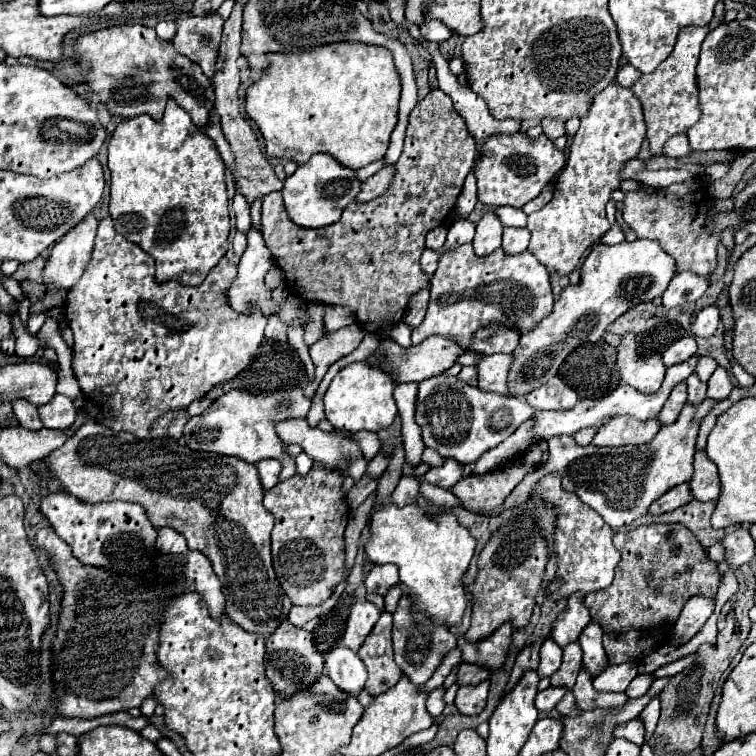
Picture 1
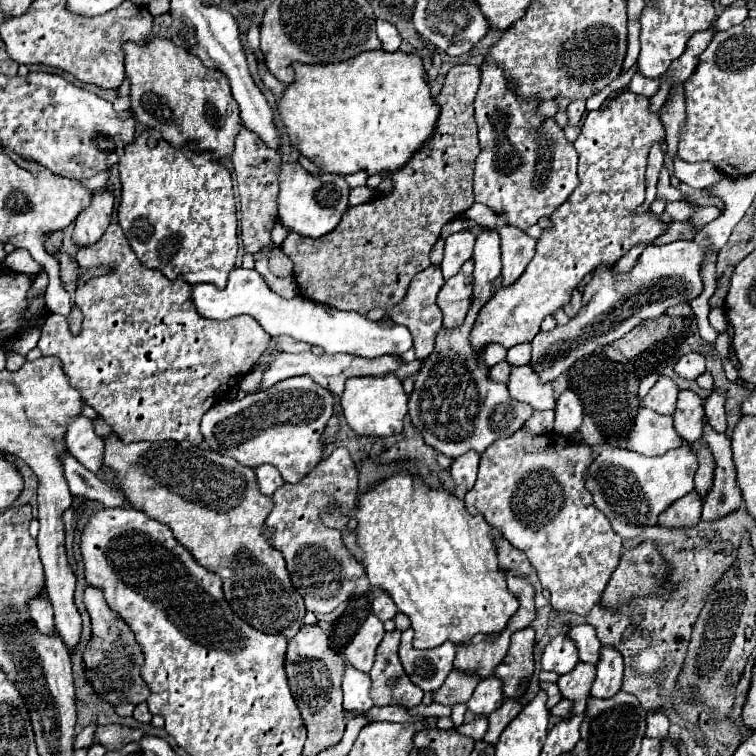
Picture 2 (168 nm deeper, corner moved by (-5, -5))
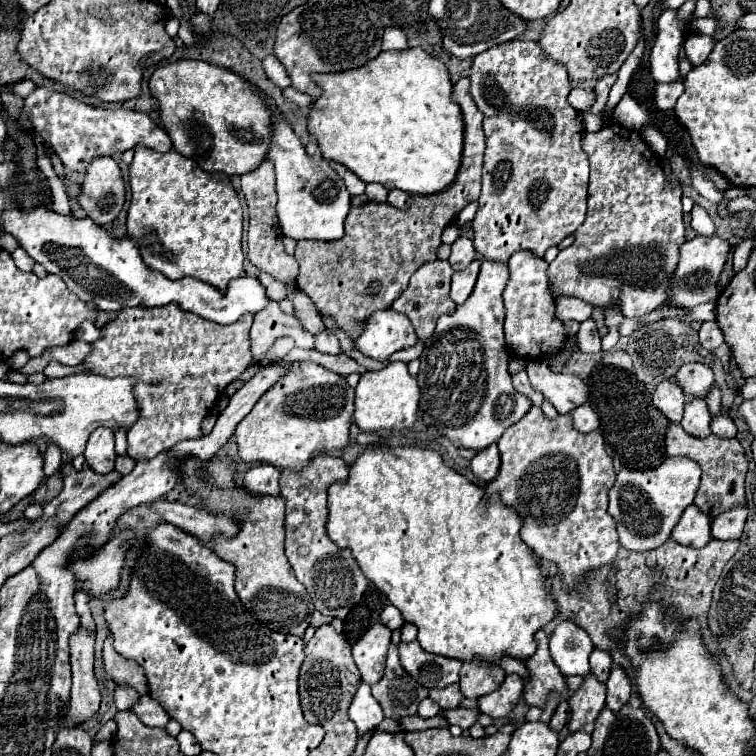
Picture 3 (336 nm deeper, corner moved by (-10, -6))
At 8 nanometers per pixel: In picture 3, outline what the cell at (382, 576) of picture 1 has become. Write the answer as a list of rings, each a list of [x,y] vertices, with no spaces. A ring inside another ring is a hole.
[[[386,605],[384,611],[380,613],[380,621],[390,627],[390,629],[400,629],[404,623],[404,617],[400,615],[400,611],[394,605]]]

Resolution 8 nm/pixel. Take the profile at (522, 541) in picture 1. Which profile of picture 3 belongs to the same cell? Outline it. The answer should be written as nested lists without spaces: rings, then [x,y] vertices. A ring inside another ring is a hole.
[[[480,659],[464,661],[460,671],[460,691],[464,697],[478,699],[480,695],[496,691],[504,677],[504,669],[496,663],[486,663]]]

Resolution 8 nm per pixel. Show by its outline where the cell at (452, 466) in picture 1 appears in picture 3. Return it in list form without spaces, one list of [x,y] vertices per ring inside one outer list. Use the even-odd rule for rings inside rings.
[[[490,445],[480,453],[476,453],[474,459],[470,461],[470,469],[484,483],[488,483],[488,479],[494,479],[498,471],[498,447]]]

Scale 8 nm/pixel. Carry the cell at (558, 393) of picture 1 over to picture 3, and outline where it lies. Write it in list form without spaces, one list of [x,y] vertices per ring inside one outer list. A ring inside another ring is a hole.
[[[588,403],[576,407],[574,411],[570,411],[570,417],[572,417],[572,425],[576,431],[580,433],[588,433],[588,431],[594,431],[598,429],[598,417],[596,413],[592,411],[592,407]]]

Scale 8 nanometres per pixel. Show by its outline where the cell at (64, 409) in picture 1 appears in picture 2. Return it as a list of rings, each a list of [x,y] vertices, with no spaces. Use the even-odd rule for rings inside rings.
[[[77,416],[67,424],[65,444],[69,454],[73,454],[77,460],[83,462],[85,468],[91,472],[99,472],[103,466],[103,450],[105,442],[95,434],[93,422],[85,416]]]

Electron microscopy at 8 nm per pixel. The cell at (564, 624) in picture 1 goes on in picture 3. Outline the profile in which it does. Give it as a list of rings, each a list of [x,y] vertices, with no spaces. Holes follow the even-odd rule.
[[[594,649],[594,651],[590,653],[590,671],[592,671],[602,683],[606,683],[608,673],[610,673],[610,667],[612,667],[612,657],[610,657],[608,651]]]

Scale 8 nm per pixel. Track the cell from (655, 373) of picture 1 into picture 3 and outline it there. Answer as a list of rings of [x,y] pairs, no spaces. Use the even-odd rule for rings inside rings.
[[[666,379],[666,381],[662,381],[662,383],[656,387],[656,391],[652,393],[652,401],[654,401],[654,407],[656,407],[668,421],[680,421],[680,419],[682,419],[686,395],[684,395],[684,391],[678,387],[676,379]]]

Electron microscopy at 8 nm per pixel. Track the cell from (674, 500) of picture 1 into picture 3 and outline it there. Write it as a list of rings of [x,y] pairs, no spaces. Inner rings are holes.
[[[688,505],[680,515],[676,527],[672,529],[670,537],[680,545],[704,547],[712,539],[710,517],[704,511],[700,511],[696,505]]]

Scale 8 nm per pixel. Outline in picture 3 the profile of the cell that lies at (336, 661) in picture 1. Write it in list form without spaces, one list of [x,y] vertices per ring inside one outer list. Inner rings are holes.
[[[364,681],[358,685],[356,695],[350,703],[350,719],[356,723],[358,735],[362,735],[370,729],[376,729],[380,725],[380,721],[384,719],[380,703],[372,697],[370,685],[366,685]]]

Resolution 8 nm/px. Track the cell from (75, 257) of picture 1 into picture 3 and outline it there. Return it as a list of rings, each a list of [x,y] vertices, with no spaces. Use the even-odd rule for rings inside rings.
[[[112,157],[96,159],[90,165],[90,171],[86,173],[80,193],[80,205],[84,207],[88,217],[96,225],[104,227],[118,217],[124,199],[126,191],[116,159]]]

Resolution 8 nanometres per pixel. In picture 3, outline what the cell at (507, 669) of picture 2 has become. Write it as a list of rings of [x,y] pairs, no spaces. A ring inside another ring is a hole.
[[[538,631],[534,635],[538,649],[534,655],[530,655],[524,663],[524,667],[528,669],[528,677],[524,679],[524,701],[528,705],[534,707],[542,707],[542,703],[546,703],[546,695],[550,691],[558,691],[562,695],[564,701],[568,701],[570,693],[568,687],[564,683],[562,673],[558,671],[558,667],[554,667],[550,655],[548,655],[548,637],[544,631]]]

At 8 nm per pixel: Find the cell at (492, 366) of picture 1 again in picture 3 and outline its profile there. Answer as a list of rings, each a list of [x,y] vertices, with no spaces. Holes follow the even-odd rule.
[[[542,359],[530,361],[526,371],[532,387],[540,391],[544,399],[556,407],[558,413],[568,413],[588,399],[588,387],[580,377],[550,371],[548,363]]]

